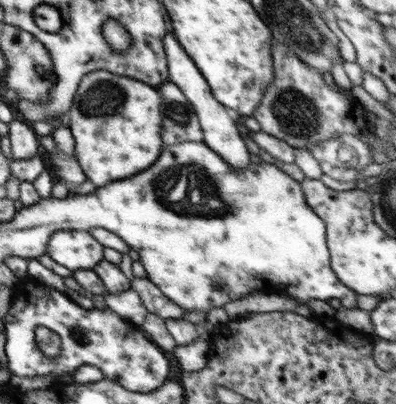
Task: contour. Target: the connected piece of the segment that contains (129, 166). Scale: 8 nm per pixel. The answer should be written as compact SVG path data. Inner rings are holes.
M105 70L90 72L81 79L68 127L77 142L74 153L86 179L103 187L149 168L159 158L161 98L156 87Z

